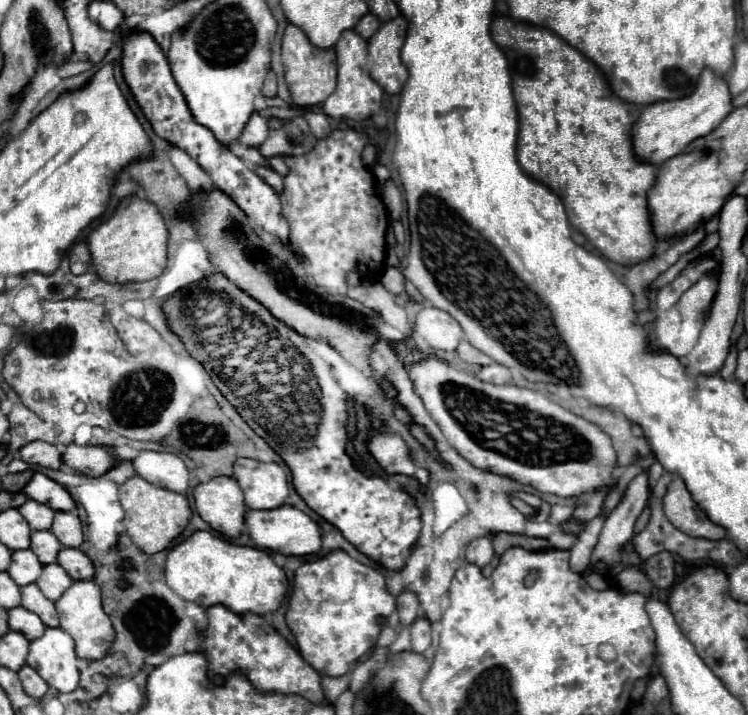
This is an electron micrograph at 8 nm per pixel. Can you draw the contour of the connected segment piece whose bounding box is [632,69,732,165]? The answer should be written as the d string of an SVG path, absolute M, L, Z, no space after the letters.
M704 69L698 81L698 87L692 95L674 99L674 101L660 101L646 105L640 111L638 121L632 127L632 147L634 155L652 165L660 165L666 159L680 155L694 139L708 135L718 123L732 111L730 91L724 79L716 79L710 69Z

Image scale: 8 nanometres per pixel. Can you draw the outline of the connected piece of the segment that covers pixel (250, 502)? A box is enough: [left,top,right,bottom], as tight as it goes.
[234,459,288,509]

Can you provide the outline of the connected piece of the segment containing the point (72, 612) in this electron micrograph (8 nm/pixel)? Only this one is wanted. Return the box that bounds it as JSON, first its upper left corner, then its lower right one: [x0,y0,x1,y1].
[56,579,114,661]

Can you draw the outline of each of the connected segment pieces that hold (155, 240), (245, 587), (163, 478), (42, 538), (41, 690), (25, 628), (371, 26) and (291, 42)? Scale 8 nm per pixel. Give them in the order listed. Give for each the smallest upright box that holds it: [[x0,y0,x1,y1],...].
[[88,197,168,283],[166,531,288,615],[132,451,188,493],[30,531,62,565],[18,665,48,699],[8,607,46,641],[354,13,380,39],[282,25,336,107]]

